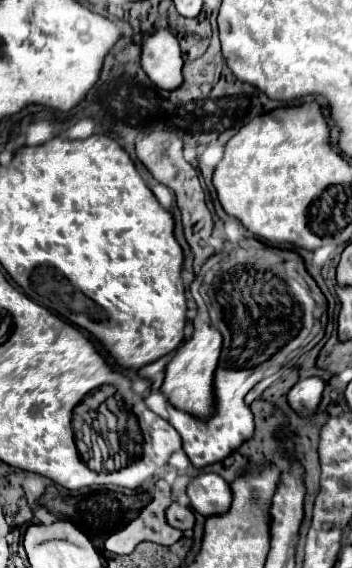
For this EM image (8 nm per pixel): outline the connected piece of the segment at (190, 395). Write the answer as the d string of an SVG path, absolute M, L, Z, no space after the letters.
M193 280L189 284L189 292L197 304L197 316L193 318L193 336L181 348L177 348L175 356L167 364L161 394L165 394L167 400L175 408L185 410L193 416L197 414L197 418L205 418L213 410L213 372L215 372L215 366L219 360L223 338L219 334L219 330L215 330L215 326L209 320L207 306L205 306L203 298L199 296L199 282L197 280Z

